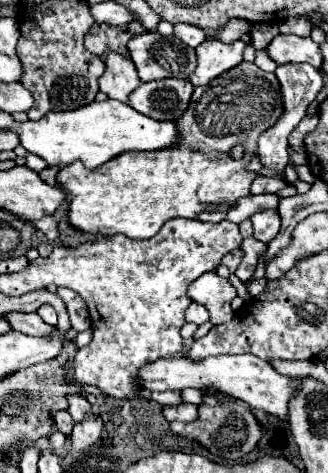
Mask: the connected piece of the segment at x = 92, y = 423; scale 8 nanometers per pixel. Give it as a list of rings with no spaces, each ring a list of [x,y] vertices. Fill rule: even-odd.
[[[89,416],[87,420],[75,424],[75,428],[71,432],[71,448],[73,450],[85,450],[87,446],[91,446],[99,440],[101,430],[103,430],[101,416]]]

